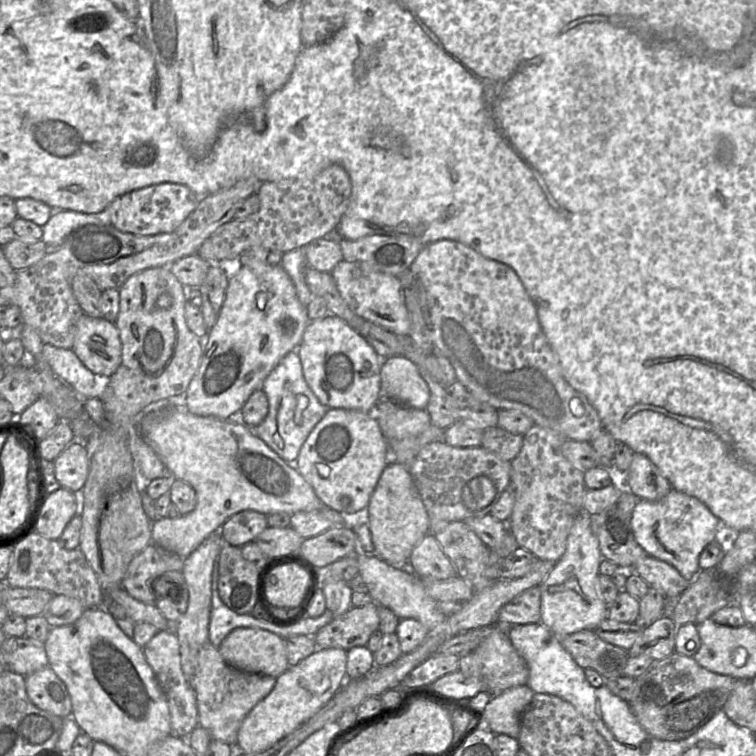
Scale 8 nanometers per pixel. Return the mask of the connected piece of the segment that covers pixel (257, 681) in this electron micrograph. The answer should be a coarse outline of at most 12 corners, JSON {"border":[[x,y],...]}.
{"border":[[208,642],[190,685],[198,725],[234,746],[276,678],[228,665]]}

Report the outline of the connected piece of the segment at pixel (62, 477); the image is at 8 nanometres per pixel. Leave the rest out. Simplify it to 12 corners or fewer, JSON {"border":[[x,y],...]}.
{"border":[[74,440],[54,460],[57,482],[80,495],[89,451]]}

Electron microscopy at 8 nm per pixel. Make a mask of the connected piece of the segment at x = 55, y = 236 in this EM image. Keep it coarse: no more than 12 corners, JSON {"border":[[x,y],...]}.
{"border":[[54,210],[42,227],[48,247],[86,224],[107,224],[102,214]]}

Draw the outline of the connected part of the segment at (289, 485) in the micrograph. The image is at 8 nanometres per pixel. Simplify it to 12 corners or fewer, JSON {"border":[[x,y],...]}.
{"border":[[186,407],[139,431],[192,512],[151,543],[182,558],[238,512],[325,506],[243,422]]}

